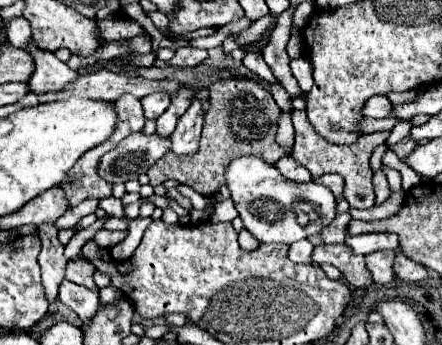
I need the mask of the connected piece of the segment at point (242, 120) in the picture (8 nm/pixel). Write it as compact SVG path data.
M230 73L210 85L210 109L204 117L204 129L200 139L200 151L194 155L164 155L154 167L150 167L150 185L162 185L166 179L174 179L190 185L200 195L214 195L224 181L226 167L232 159L242 155L258 155L266 163L276 163L284 157L284 151L274 141L278 105L266 87L258 79L250 79L238 73Z

